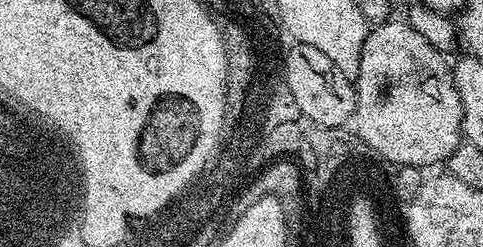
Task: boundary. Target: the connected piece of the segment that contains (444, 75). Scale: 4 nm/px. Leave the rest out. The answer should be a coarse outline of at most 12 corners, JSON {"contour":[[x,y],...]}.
{"contour":[[396,18],[362,46],[354,131],[382,159],[462,142],[445,57]]}

